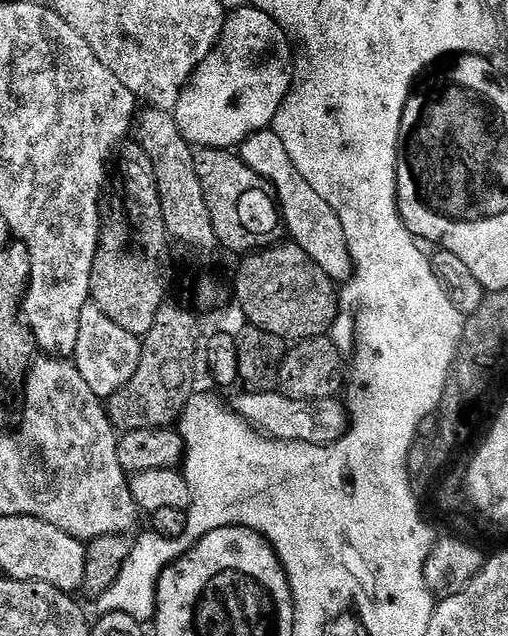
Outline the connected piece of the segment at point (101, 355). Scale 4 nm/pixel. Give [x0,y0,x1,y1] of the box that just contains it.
[73,303,143,398]

